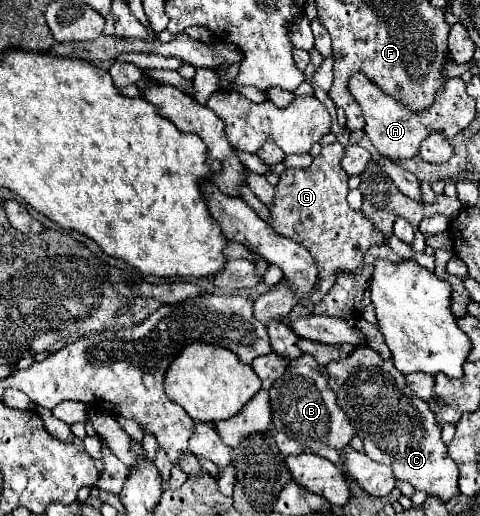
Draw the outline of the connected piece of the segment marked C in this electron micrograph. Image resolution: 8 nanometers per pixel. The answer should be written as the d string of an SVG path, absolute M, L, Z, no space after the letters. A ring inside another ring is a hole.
M359 346L359 348L355 348L347 358L331 360L323 370L325 370L325 374L327 374L327 386L329 386L329 390L333 390L333 392L337 394L337 404L345 410L345 414L347 414L347 418L351 420L351 424L353 424L357 436L365 438L365 440L363 440L363 442L365 442L365 454L367 454L371 460L375 460L375 462L383 462L383 464L391 466L393 476L395 476L397 480L405 480L405 482L409 482L413 488L417 488L417 490L425 490L429 496L439 496L441 500L449 500L451 496L459 494L459 486L457 486L457 464L451 460L451 456L447 454L447 444L441 440L441 426L439 426L439 422L437 422L433 410L429 408L429 404L413 394L413 390L411 390L409 384L405 382L405 374L401 374L401 372L393 366L393 360L391 360L391 358L389 358L389 360L383 360L383 358L381 358L375 350L371 350L369 346Z

